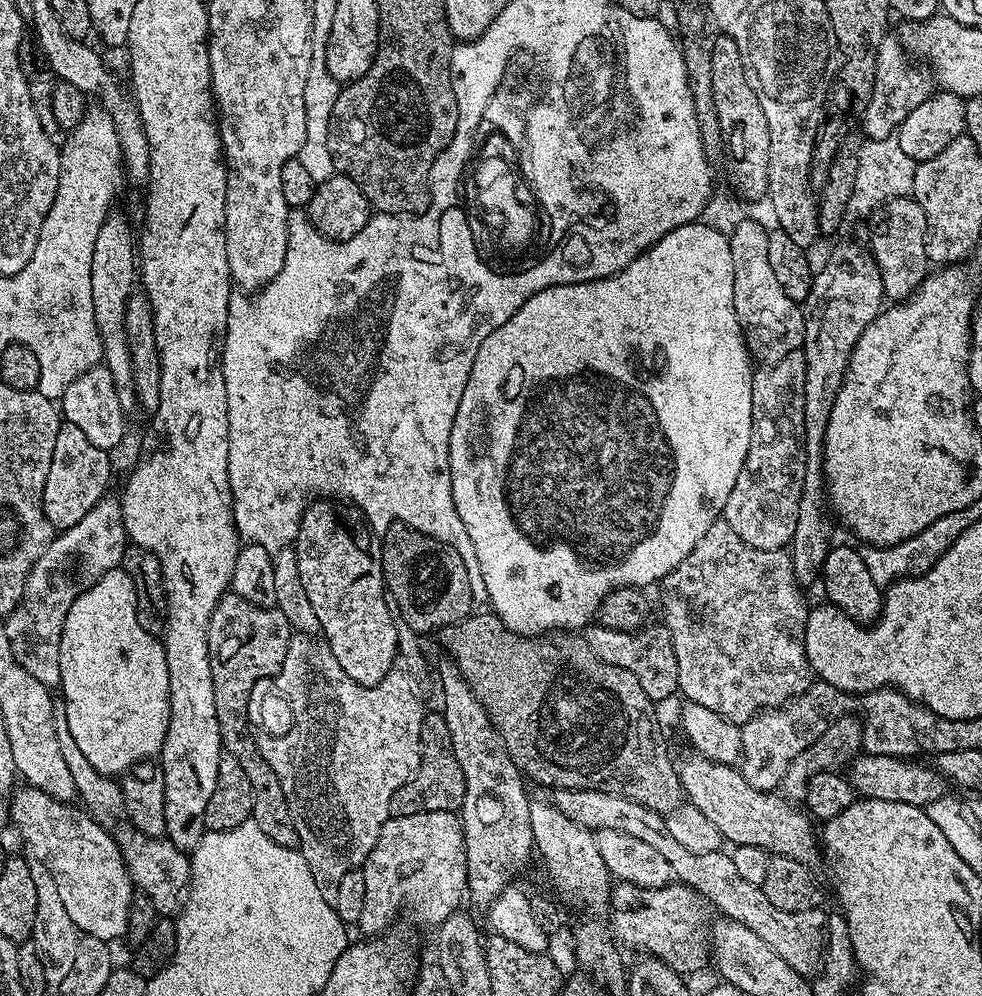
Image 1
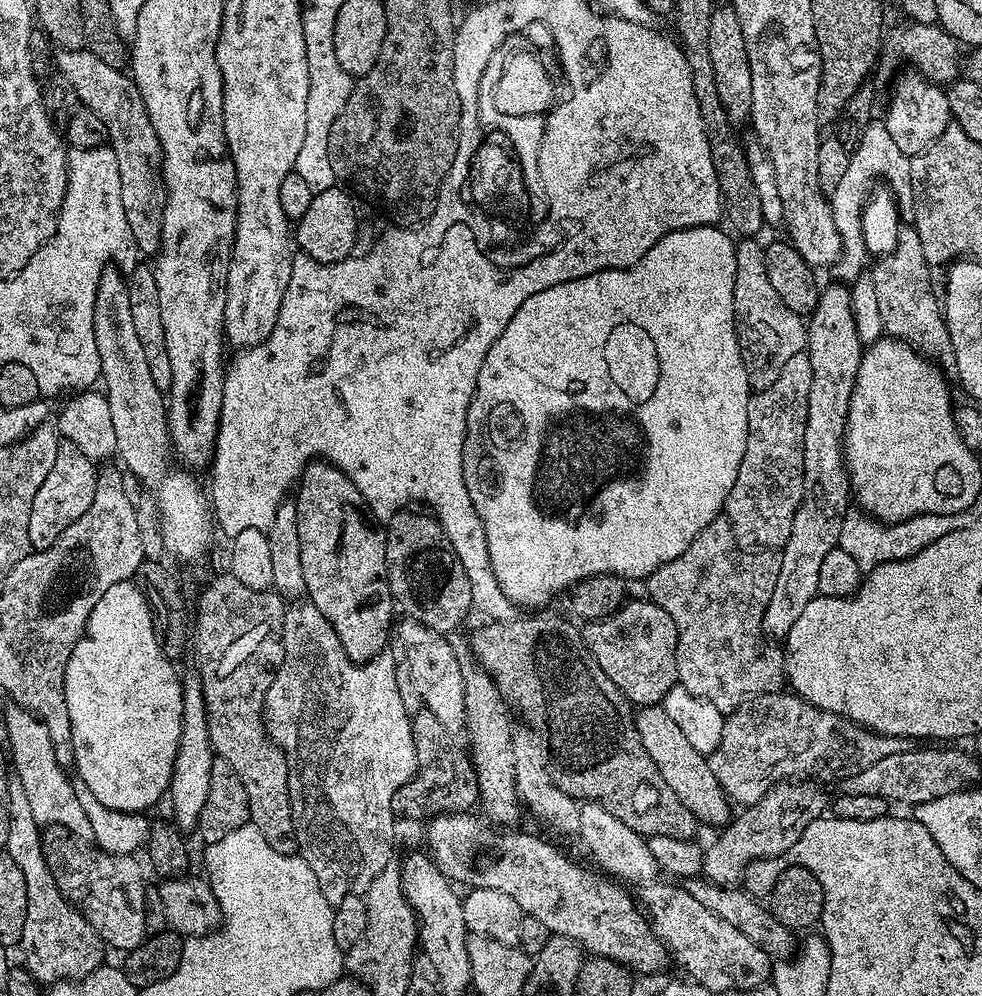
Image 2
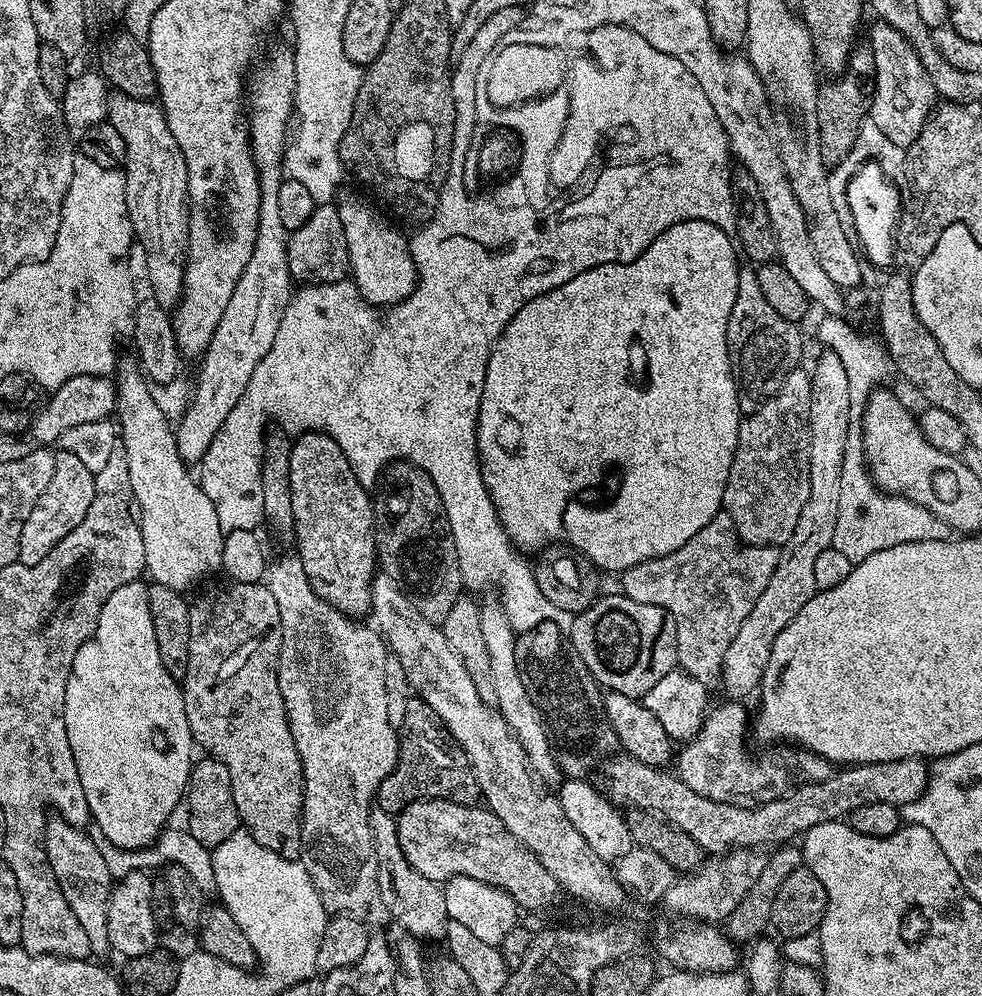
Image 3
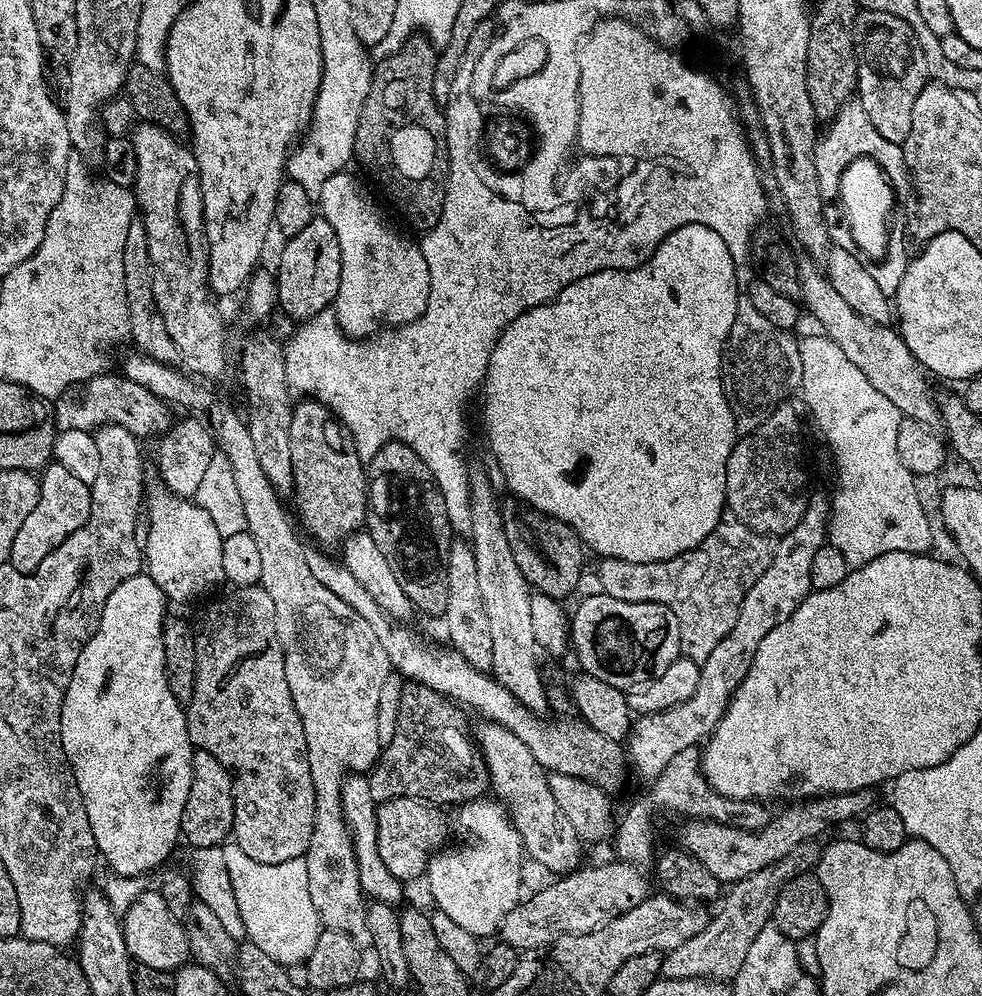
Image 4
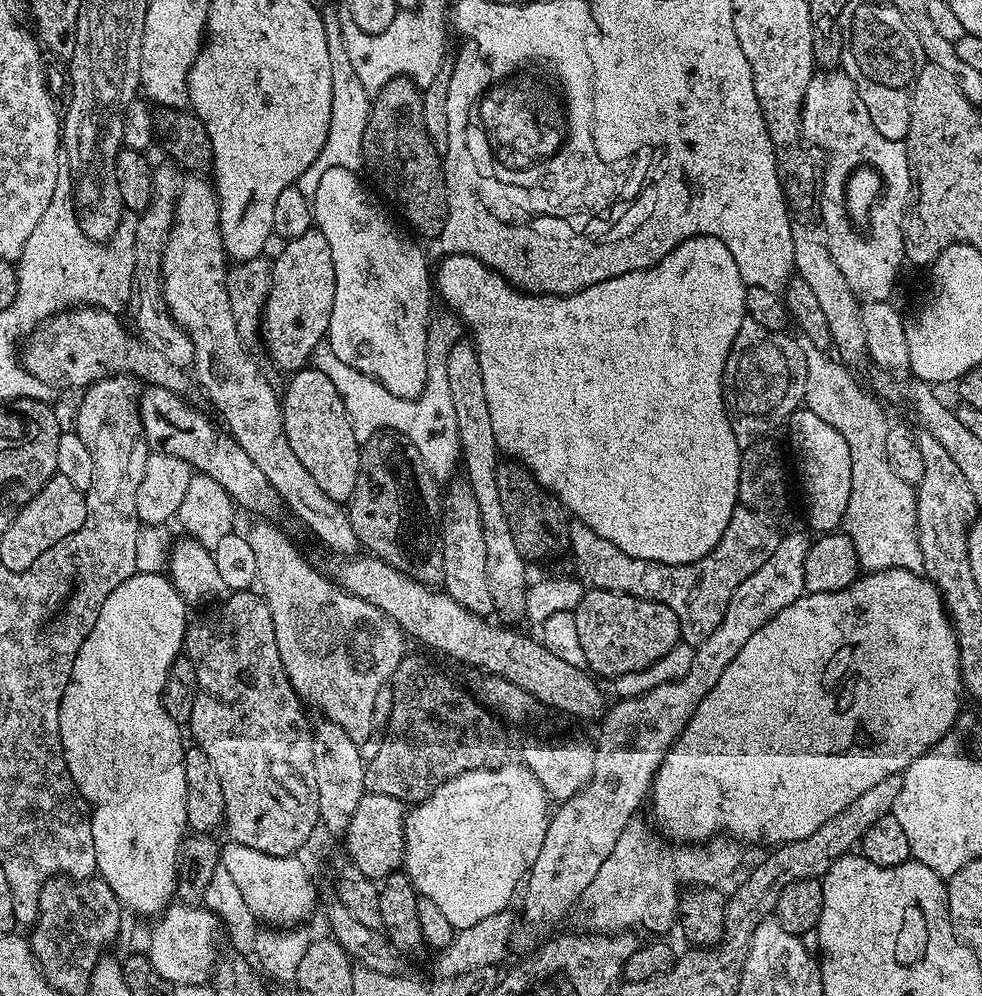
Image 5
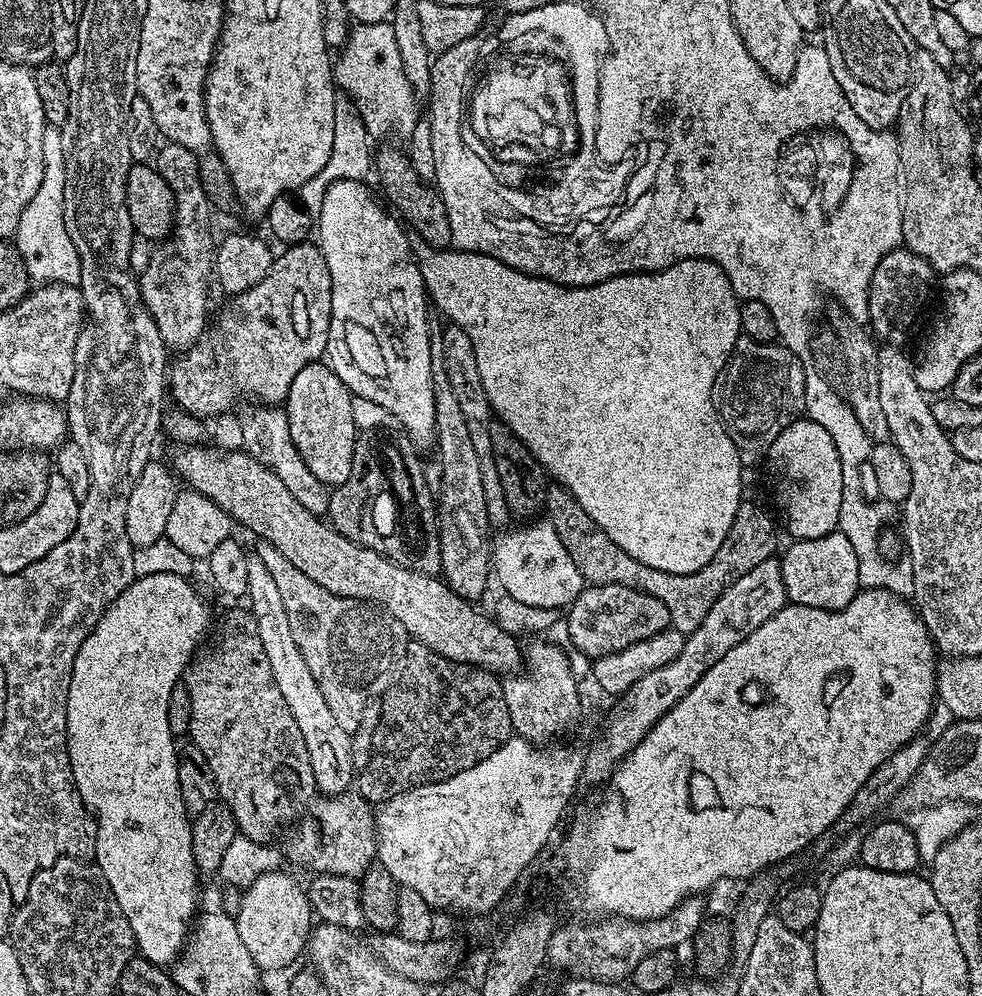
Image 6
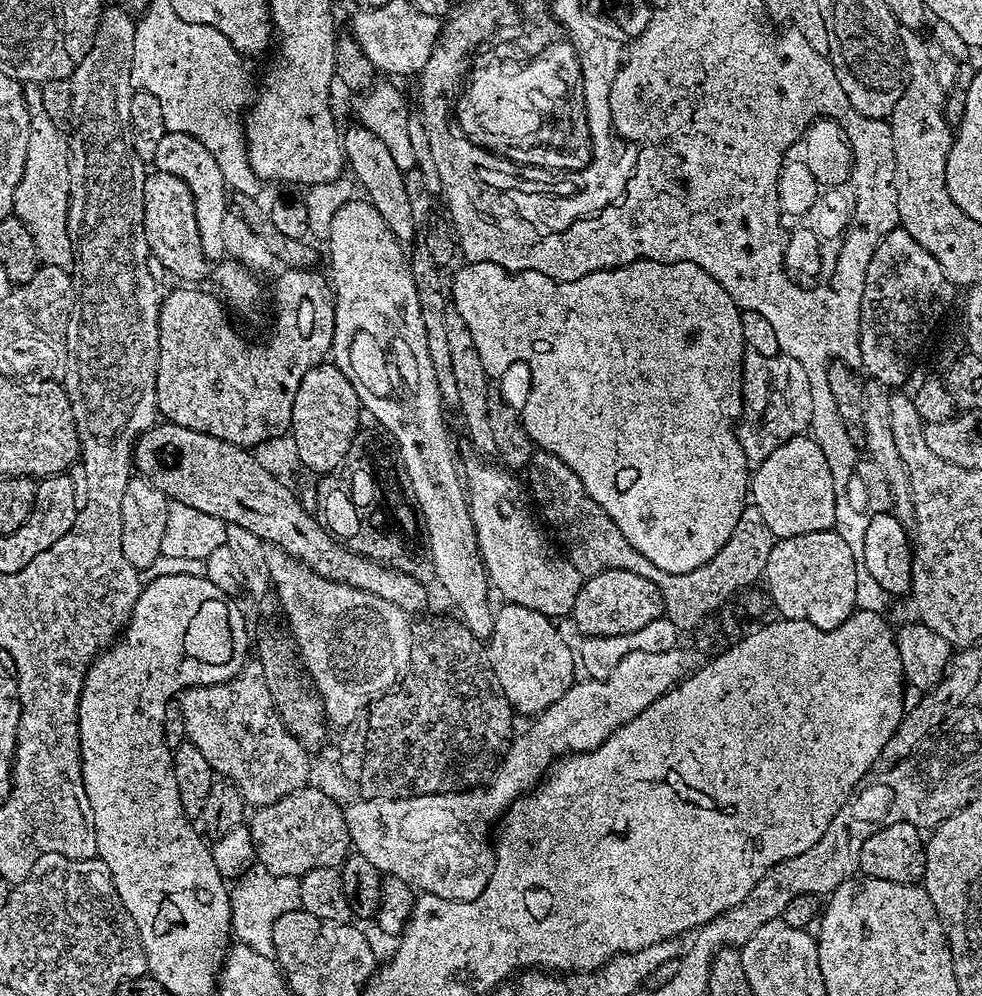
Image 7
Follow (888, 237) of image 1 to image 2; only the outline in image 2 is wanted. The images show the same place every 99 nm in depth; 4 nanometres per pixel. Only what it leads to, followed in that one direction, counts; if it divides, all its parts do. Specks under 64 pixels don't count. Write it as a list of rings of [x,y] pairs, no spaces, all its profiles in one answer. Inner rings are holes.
[[[901,227],[897,245],[875,262],[876,265],[871,265],[872,296],[876,299],[876,312],[888,331],[885,333],[898,340],[907,340],[917,352],[935,358],[945,369],[955,369],[956,359],[952,353],[942,304],[937,293],[936,296],[932,293],[933,269],[922,254],[922,238],[918,238],[915,227]]]

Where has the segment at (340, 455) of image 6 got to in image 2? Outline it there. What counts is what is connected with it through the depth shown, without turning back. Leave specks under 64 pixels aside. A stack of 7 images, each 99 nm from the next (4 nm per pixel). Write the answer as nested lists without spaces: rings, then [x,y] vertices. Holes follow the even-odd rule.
[[[317,458],[305,465],[294,492],[298,510],[298,542],[302,545],[302,578],[306,578],[307,599],[334,626],[338,642],[348,657],[357,662],[367,662],[385,651],[388,632],[393,631],[392,608],[394,601],[387,580],[385,529],[368,511],[358,486],[342,474],[333,464]]]

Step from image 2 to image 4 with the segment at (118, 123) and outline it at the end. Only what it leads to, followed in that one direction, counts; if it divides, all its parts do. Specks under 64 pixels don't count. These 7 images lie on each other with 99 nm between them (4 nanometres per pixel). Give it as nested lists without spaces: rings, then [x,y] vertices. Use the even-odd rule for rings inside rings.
[[[137,123],[131,129],[130,139],[134,146],[134,158],[138,158],[138,174],[134,185],[134,195],[139,219],[144,221],[144,229],[146,230],[148,253],[152,263],[152,293],[154,294],[154,302],[158,306],[158,314],[162,314],[162,323],[166,326],[170,339],[174,341],[174,346],[180,348],[180,360],[183,367],[192,374],[201,372],[204,376],[216,376],[224,368],[224,320],[220,317],[219,310],[216,309],[215,302],[217,303],[217,301],[214,299],[212,289],[208,286],[208,243],[204,240],[204,211],[202,210],[202,190],[200,189],[198,162],[194,158],[191,147],[184,145],[183,148],[177,137],[173,136],[171,132],[167,132],[166,129],[158,127],[157,124]]]

